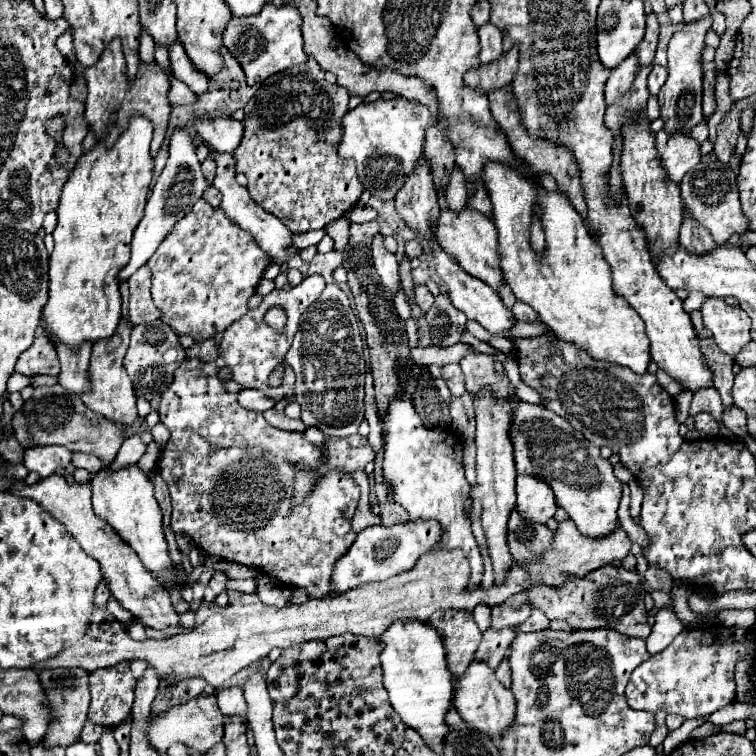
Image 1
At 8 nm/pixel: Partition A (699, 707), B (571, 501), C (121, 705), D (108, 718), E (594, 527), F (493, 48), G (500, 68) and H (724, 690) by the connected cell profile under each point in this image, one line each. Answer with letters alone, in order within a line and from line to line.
A H
B E
C D
F
G

